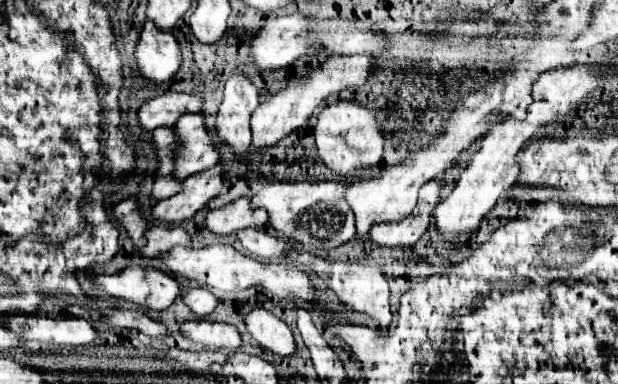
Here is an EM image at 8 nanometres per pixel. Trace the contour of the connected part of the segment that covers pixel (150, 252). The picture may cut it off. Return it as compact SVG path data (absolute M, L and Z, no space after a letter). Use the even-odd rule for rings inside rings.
M155 225L147 231L147 245L141 249L141 253L151 259L151 257L171 251L175 245L189 247L189 243L191 243L191 235L183 227Z

